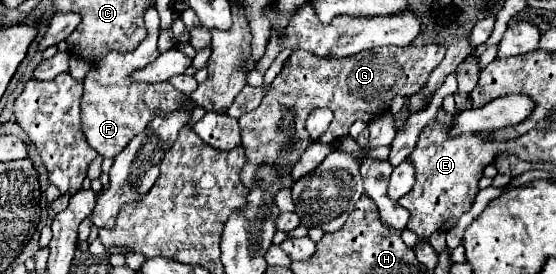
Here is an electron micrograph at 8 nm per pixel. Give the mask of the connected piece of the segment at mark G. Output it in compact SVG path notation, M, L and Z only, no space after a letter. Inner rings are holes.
M426 45L426 47L376 47L370 51L362 51L358 55L346 57L346 59L322 59L306 51L294 51L288 57L288 65L282 67L278 77L272 81L268 93L264 95L262 103L256 111L242 115L240 121L240 133L242 133L242 145L248 151L248 165L242 169L242 183L252 189L258 187L256 171L262 163L273 164L280 157L280 145L284 143L284 137L276 131L276 125L280 123L282 111L292 109L296 115L296 131L294 139L298 141L296 147L292 147L290 153L284 155L285 163L274 165L286 173L296 165L300 155L306 151L310 143L310 135L304 129L306 117L318 109L328 107L334 113L334 119L330 123L330 129L320 135L316 141L334 145L342 137L348 135L348 129L354 121L370 121L374 115L386 111L390 107L390 101L394 95L410 97L422 89L432 69L442 61L446 53L444 45Z

